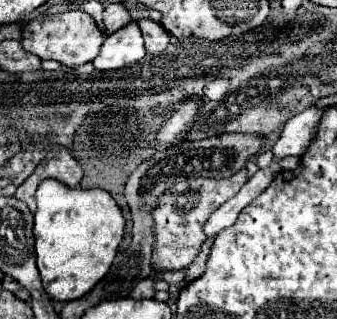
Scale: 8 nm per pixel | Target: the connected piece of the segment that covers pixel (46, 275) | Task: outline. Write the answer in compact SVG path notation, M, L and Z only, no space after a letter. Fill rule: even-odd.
M47 179L35 193L35 255L43 289L55 301L73 301L91 291L111 269L125 235L125 219L115 199L103 189L67 187Z

